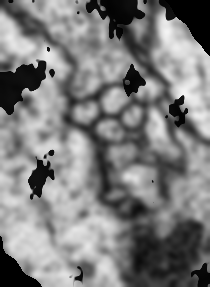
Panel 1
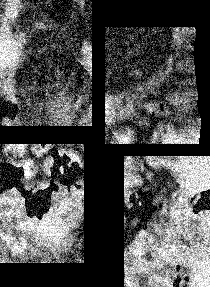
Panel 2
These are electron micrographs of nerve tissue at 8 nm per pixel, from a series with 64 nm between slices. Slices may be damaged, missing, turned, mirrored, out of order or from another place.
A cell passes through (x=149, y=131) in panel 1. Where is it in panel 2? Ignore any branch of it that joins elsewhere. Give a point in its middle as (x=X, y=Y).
(x=15, y=148)

